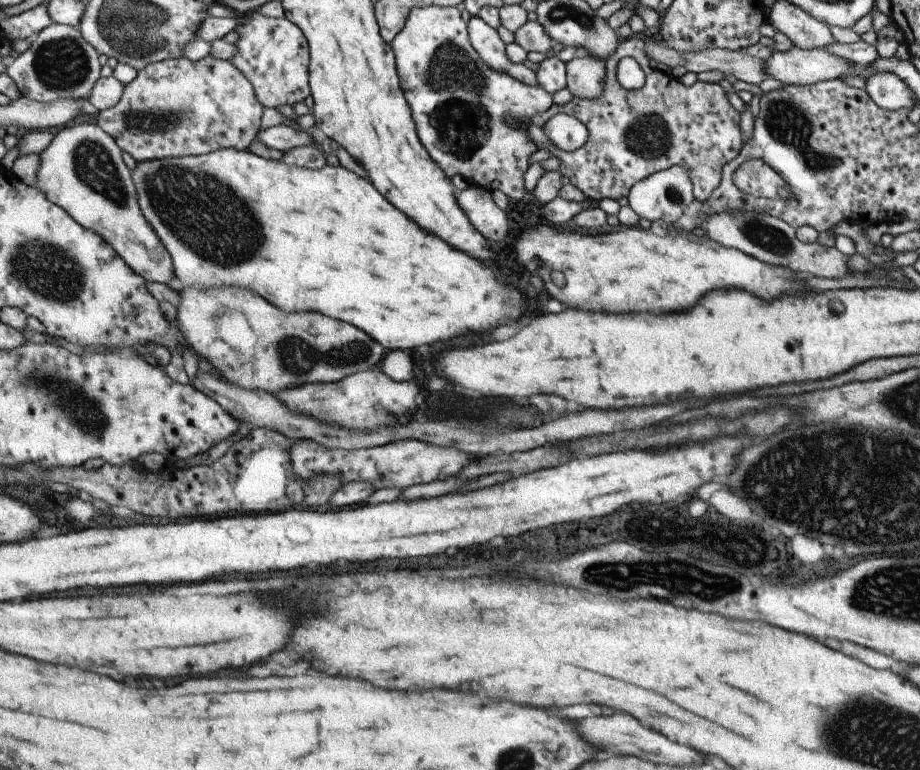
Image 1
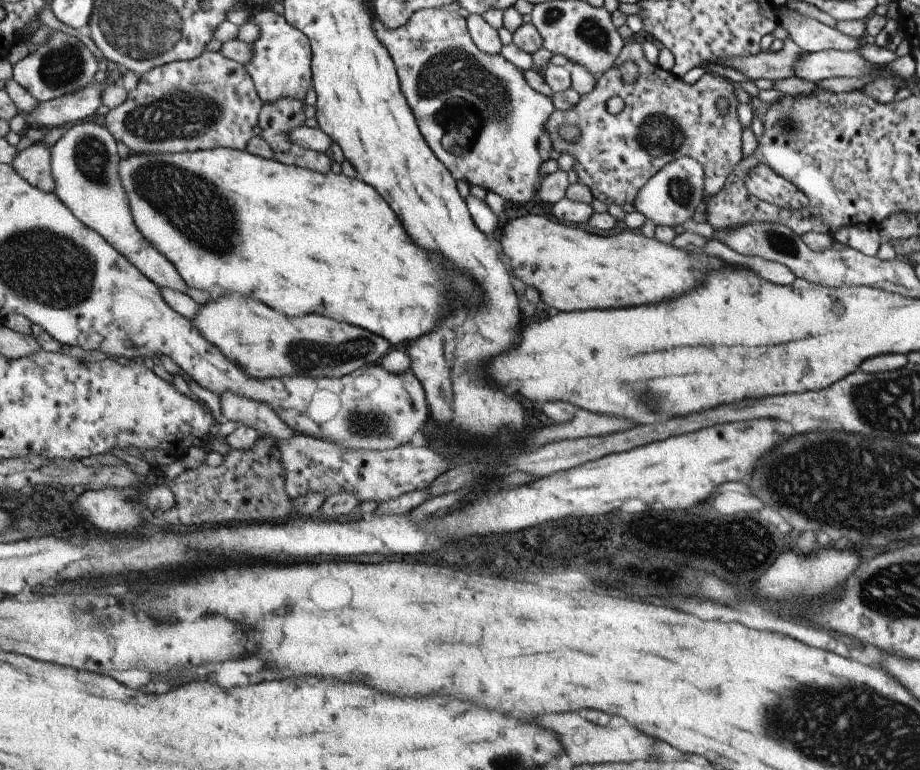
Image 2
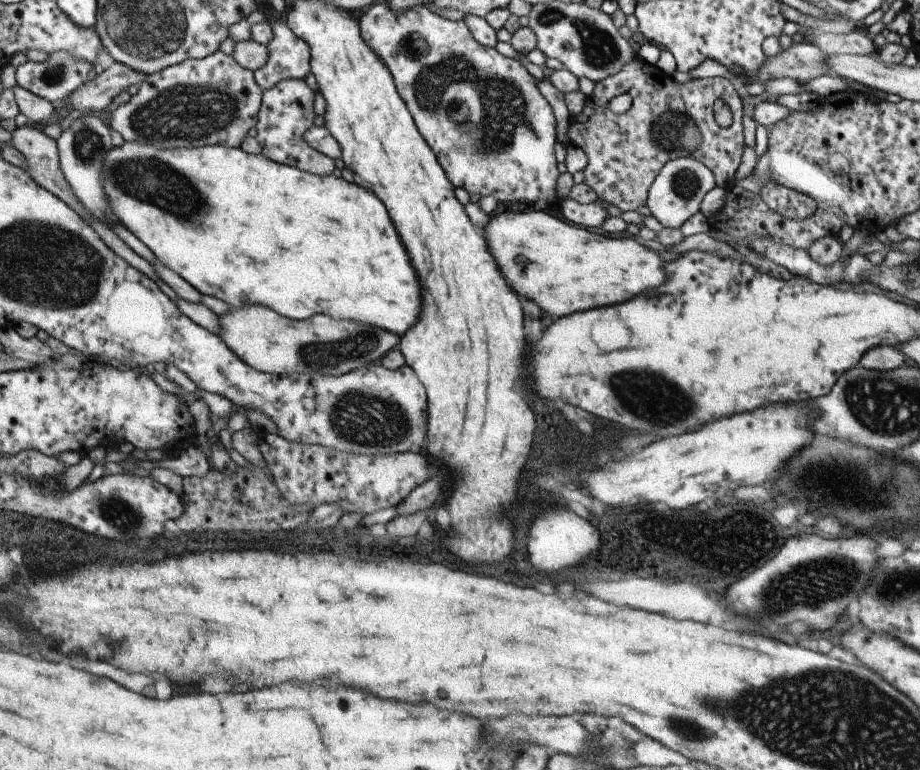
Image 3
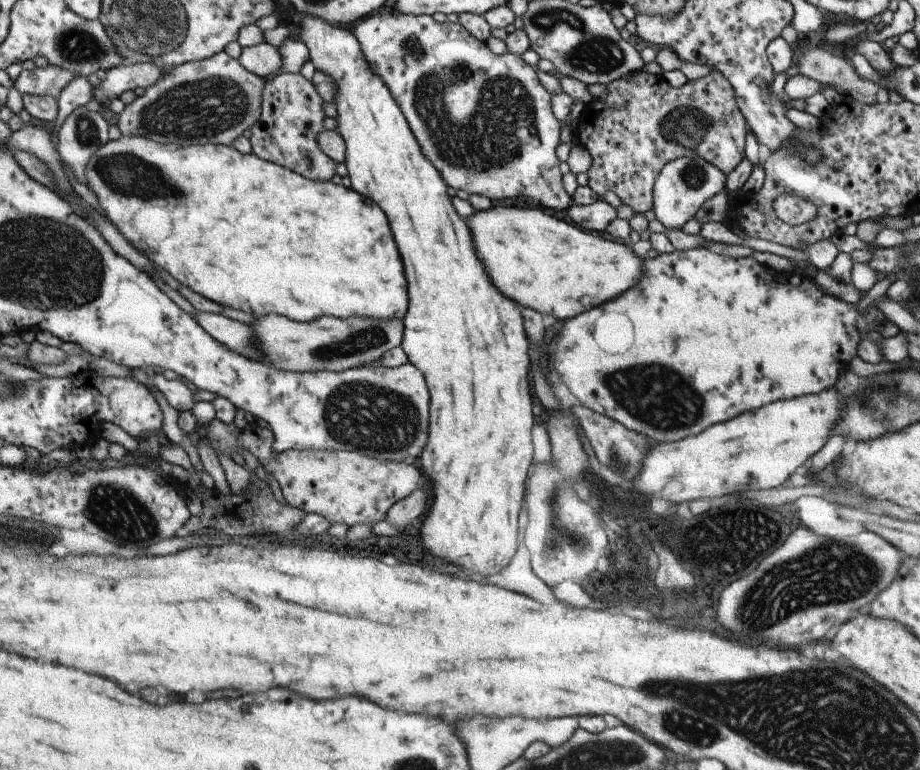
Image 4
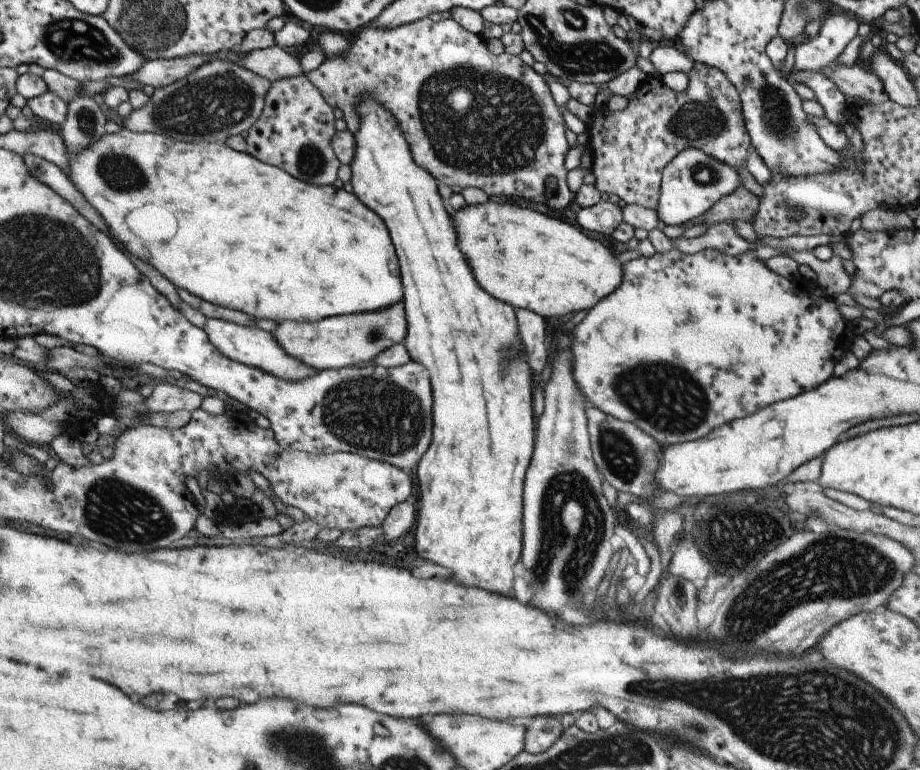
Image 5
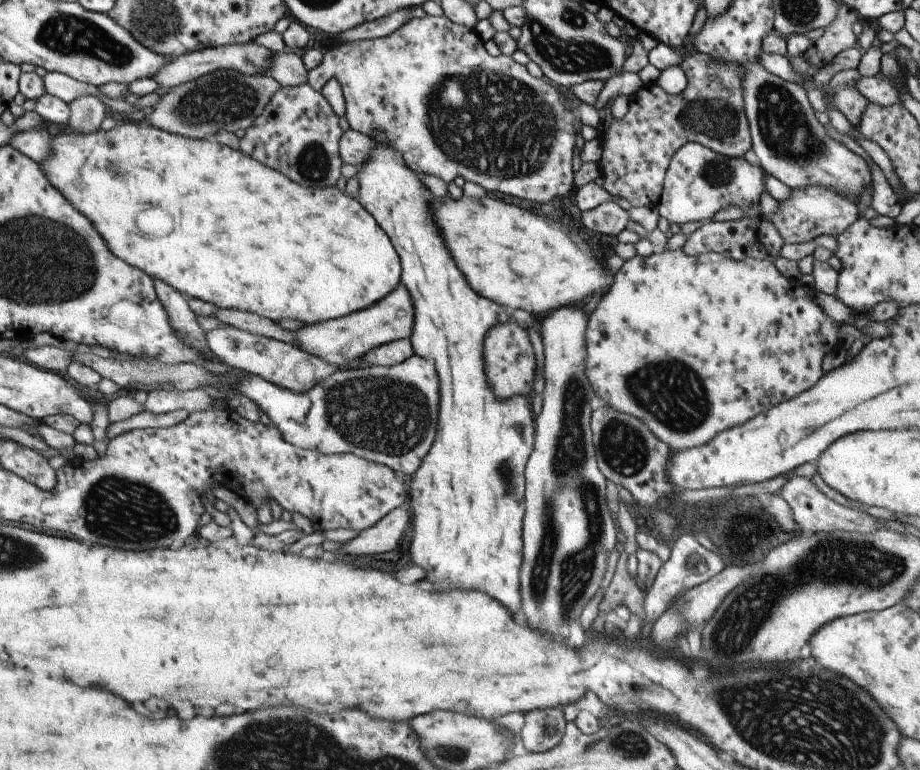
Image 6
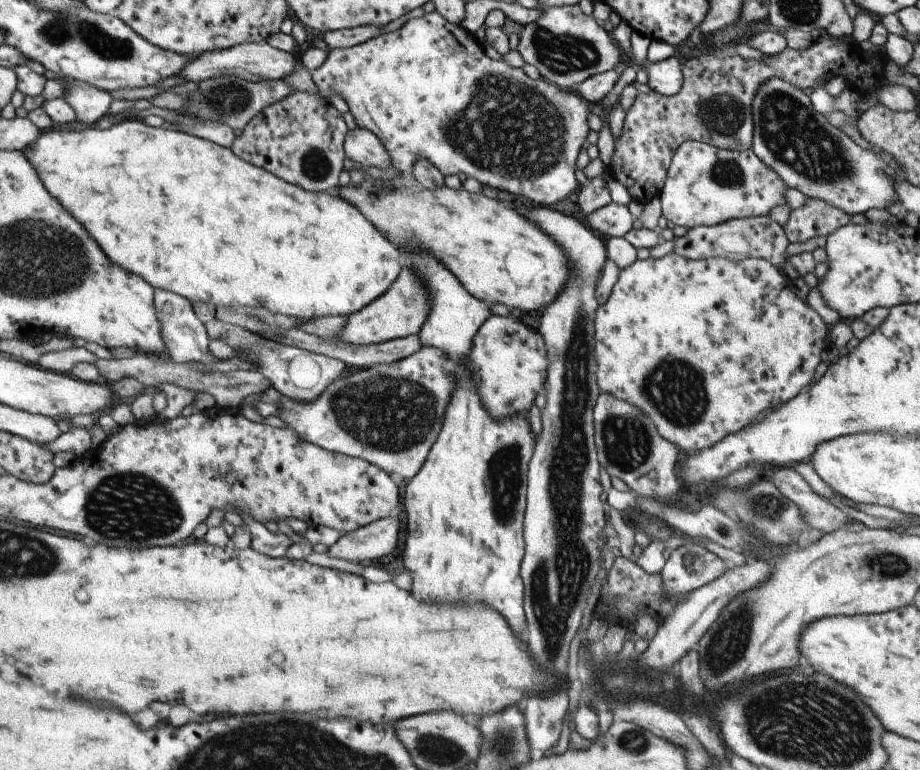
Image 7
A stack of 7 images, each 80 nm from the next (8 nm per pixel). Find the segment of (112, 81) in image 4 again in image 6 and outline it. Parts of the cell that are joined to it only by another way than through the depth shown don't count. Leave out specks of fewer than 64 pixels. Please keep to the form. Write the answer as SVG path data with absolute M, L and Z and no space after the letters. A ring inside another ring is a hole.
M255 41L243 44L232 44L220 47L209 47L184 55L174 57L166 65L161 67L158 72L150 77L157 81L161 86L176 87L177 85L192 81L201 75L215 72L216 70L237 71L245 76L263 75L272 68L272 51Z

